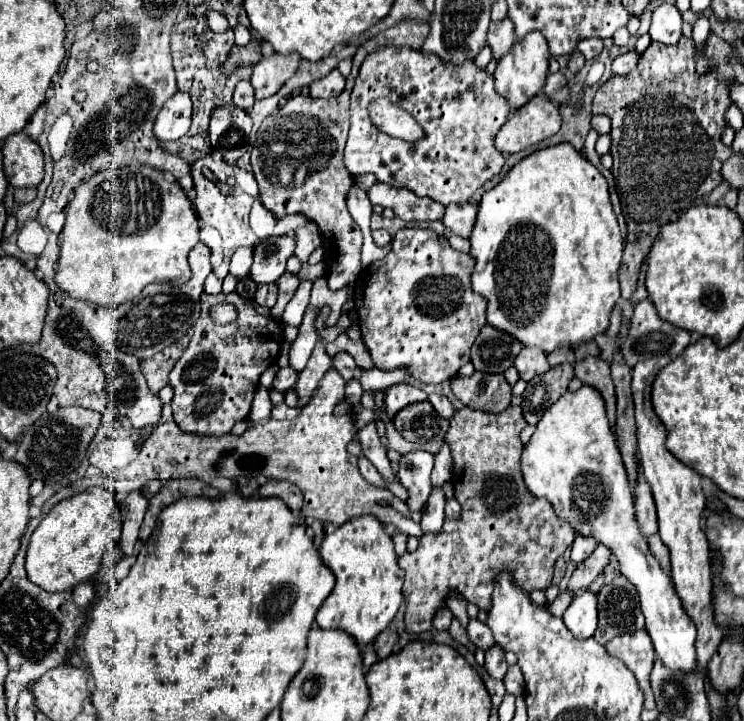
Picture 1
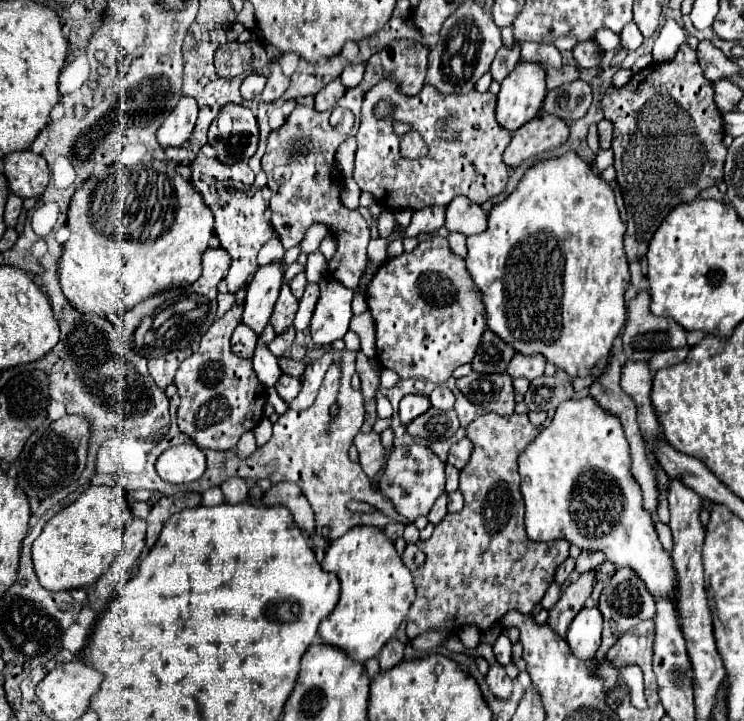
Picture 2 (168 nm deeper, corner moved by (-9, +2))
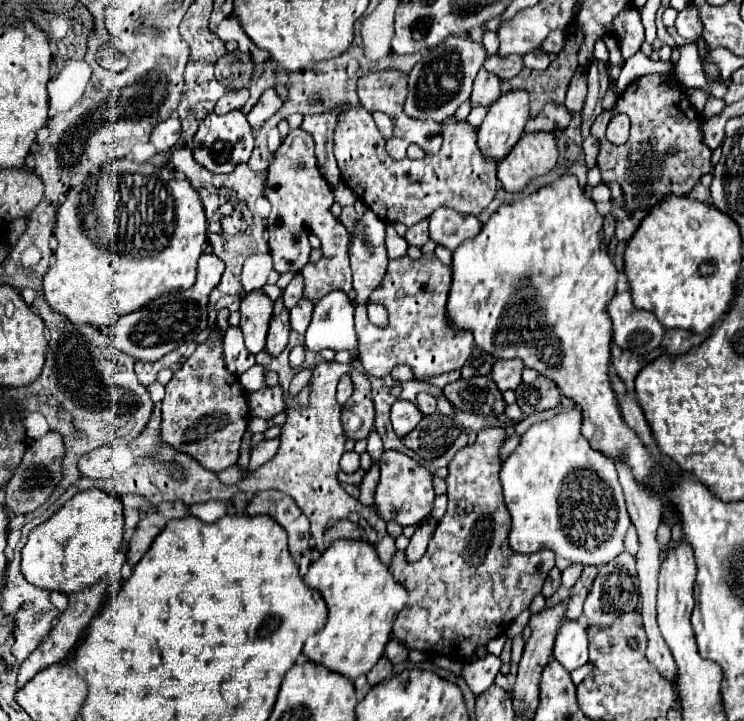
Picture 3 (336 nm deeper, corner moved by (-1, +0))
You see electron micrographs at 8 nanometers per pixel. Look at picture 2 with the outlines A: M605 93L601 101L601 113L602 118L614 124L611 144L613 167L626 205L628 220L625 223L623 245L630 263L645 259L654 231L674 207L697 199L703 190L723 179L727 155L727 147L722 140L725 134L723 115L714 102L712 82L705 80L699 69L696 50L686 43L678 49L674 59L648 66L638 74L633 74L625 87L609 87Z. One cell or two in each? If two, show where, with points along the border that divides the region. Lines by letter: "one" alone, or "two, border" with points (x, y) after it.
A: one

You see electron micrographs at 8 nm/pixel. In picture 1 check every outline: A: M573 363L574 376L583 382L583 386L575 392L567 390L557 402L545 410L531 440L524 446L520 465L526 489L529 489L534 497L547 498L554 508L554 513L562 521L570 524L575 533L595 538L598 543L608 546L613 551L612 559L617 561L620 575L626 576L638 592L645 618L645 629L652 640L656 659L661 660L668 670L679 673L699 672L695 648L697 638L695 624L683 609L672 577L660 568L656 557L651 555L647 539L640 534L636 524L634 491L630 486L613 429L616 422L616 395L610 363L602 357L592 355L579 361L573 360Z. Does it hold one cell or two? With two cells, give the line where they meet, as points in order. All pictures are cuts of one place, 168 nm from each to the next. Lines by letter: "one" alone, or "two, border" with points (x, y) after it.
A: two, border (583, 385), (591, 385), (600, 394), (604, 402), (608, 422), (612, 427)

